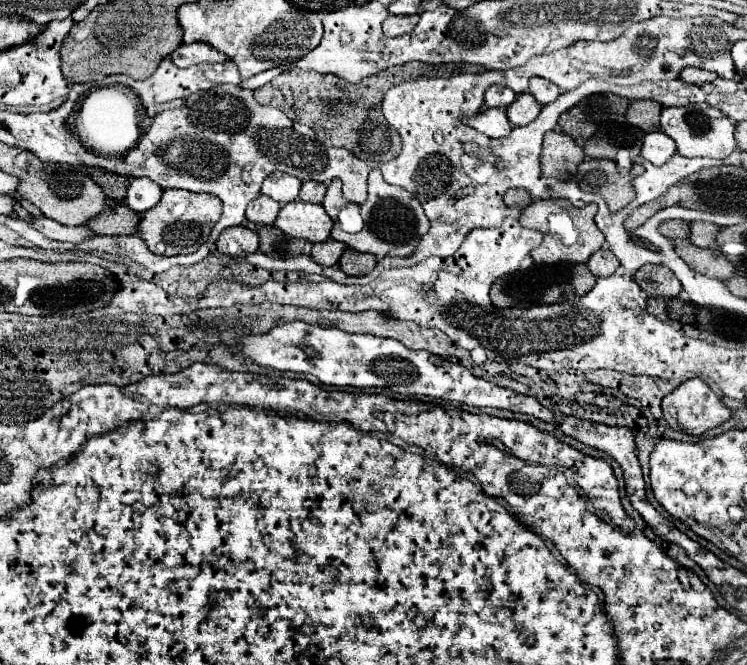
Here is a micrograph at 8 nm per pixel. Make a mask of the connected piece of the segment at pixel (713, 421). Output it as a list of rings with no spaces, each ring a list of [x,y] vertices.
[[[690,378],[690,380],[682,382],[674,392],[664,396],[662,412],[664,412],[664,418],[672,430],[682,430],[692,436],[702,436],[710,428],[716,428],[730,418],[730,410],[710,390],[710,386],[706,382],[702,382],[700,378]]]

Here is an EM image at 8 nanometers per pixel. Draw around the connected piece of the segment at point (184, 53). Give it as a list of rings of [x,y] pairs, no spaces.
[[[194,42],[194,44],[182,44],[172,52],[172,62],[178,68],[188,68],[194,64],[214,64],[214,62],[224,62],[226,56],[220,50],[214,50],[210,44],[204,42]]]

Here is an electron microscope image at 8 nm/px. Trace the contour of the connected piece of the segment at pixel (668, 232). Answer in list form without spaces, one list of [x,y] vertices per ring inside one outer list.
[[[668,220],[668,222],[662,222],[658,226],[660,234],[664,234],[666,238],[670,240],[686,240],[688,234],[690,234],[690,226],[688,222],[682,222],[682,220]]]

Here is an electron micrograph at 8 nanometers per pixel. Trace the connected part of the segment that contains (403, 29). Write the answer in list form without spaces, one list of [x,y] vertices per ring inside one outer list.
[[[418,14],[416,16],[388,16],[384,22],[384,34],[386,36],[402,36],[414,30],[418,24]]]

